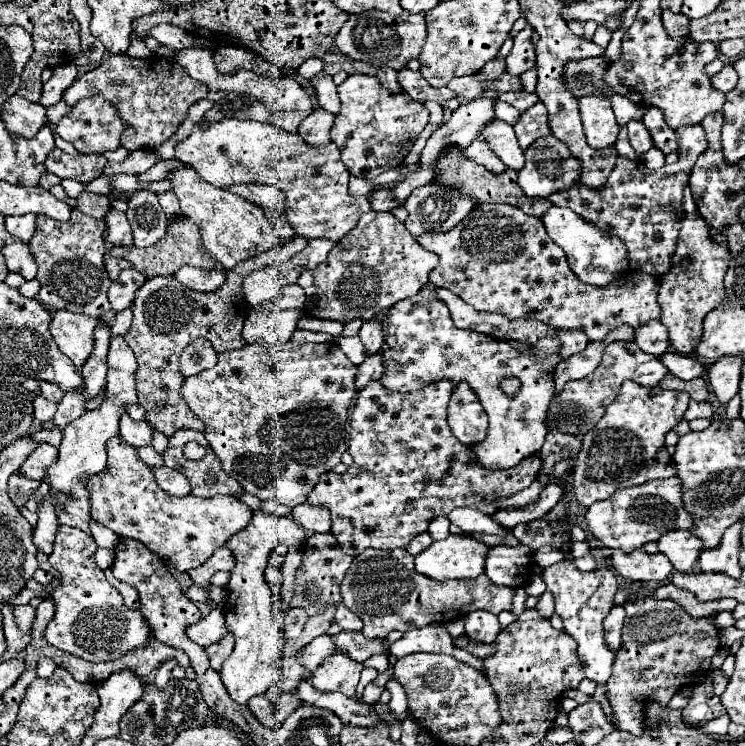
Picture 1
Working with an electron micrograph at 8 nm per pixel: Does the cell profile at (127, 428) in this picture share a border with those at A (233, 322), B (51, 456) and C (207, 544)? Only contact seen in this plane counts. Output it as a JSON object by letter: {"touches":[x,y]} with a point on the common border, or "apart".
{"A":{"touches":[149,424]},"B":"apart","C":{"touches":[127,442]}}

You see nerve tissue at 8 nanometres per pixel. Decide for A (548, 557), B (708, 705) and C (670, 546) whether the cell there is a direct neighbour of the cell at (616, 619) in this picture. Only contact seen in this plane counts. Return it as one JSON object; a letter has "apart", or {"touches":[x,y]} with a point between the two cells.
{"A":"apart","B":"apart","C":"apart"}

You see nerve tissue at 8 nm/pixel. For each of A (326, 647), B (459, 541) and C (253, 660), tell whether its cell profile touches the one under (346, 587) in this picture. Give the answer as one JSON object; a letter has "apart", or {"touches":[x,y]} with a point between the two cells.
{"A":"apart","B":{"touches":[442,579]},"C":"apart"}

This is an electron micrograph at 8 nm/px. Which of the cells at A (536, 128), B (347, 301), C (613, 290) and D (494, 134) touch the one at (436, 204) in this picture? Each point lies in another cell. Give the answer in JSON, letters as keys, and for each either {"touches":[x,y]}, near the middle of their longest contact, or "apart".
{"A":"apart","B":{"touches":[409,232]},"C":{"touches":[450,229]},"D":"apart"}

